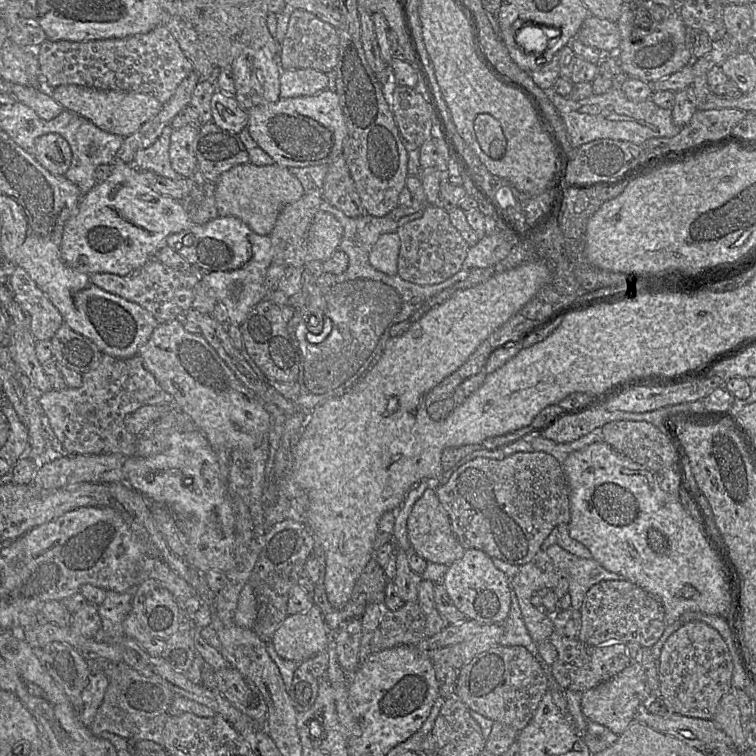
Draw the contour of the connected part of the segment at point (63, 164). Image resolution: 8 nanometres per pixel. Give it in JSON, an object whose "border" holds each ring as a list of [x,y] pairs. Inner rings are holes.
{"border":[[[55,133],[44,134],[35,139],[33,156],[53,175],[64,175],[72,160],[70,145]]]}

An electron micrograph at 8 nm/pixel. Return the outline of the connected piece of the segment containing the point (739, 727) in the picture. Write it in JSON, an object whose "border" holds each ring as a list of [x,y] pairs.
{"border":[[[730,691],[719,702],[713,722],[733,741],[739,751],[747,749],[744,724],[741,721],[740,709],[735,694]]]}

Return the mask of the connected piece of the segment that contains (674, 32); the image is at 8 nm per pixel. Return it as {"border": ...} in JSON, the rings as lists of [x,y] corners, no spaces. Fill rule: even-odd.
{"border":[[[677,7],[671,10],[667,18],[647,30],[651,33],[643,39],[634,39],[634,34],[630,34],[629,42],[620,43],[617,52],[617,59],[624,75],[651,84],[681,70],[691,61],[691,52],[685,39],[687,29]]]}

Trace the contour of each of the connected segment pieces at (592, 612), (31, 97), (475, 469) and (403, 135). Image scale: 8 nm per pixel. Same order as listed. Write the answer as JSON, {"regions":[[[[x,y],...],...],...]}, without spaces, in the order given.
{"regions":[[[[607,580],[593,585],[579,611],[581,626],[577,639],[591,646],[637,642],[642,647],[650,648],[667,626],[661,603],[639,586],[624,580]]],[[[14,84],[10,87],[10,95],[31,108],[44,120],[51,120],[64,110],[64,108],[51,97],[49,90],[43,86],[27,87]]],[[[542,451],[517,452],[502,460],[475,458],[458,467],[446,484],[436,487],[436,493],[449,516],[453,532],[466,550],[478,549],[510,564],[530,562],[551,531],[570,522],[569,487],[562,464]]],[[[397,85],[391,95],[391,110],[401,141],[408,152],[419,149],[431,137],[434,111],[423,92]]]]}

